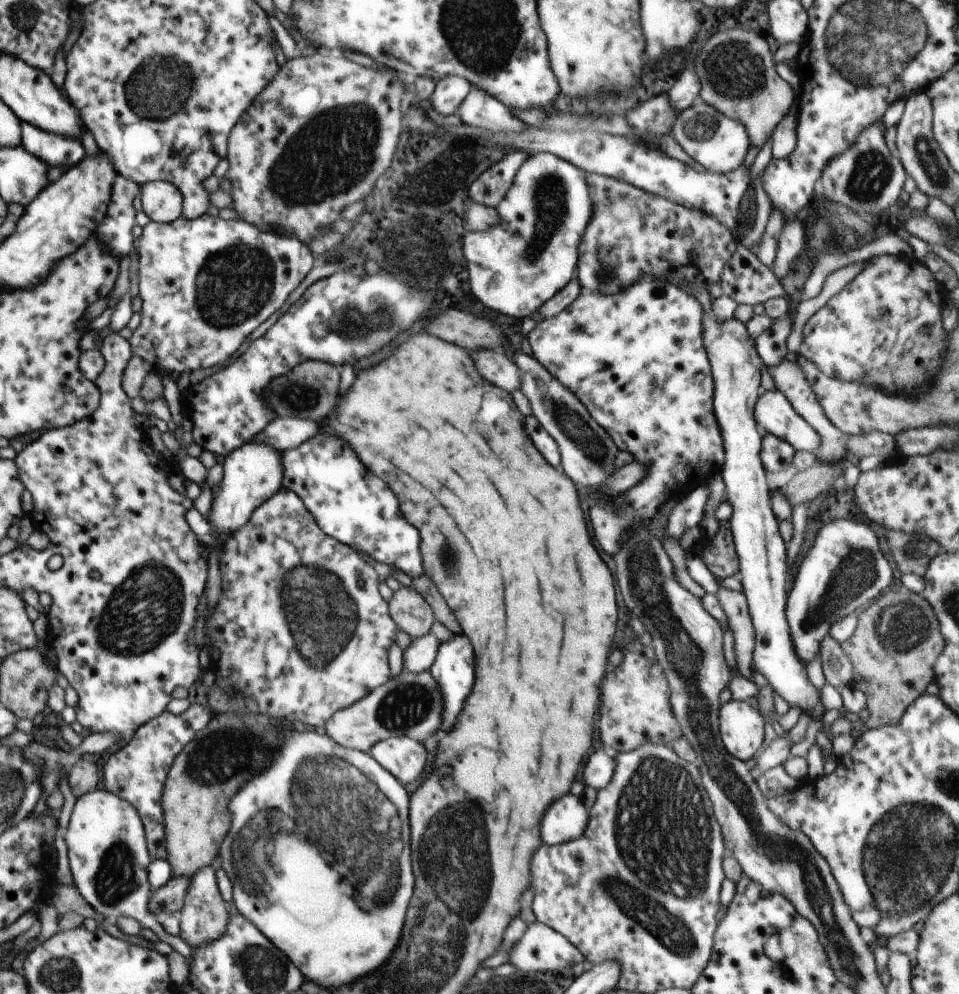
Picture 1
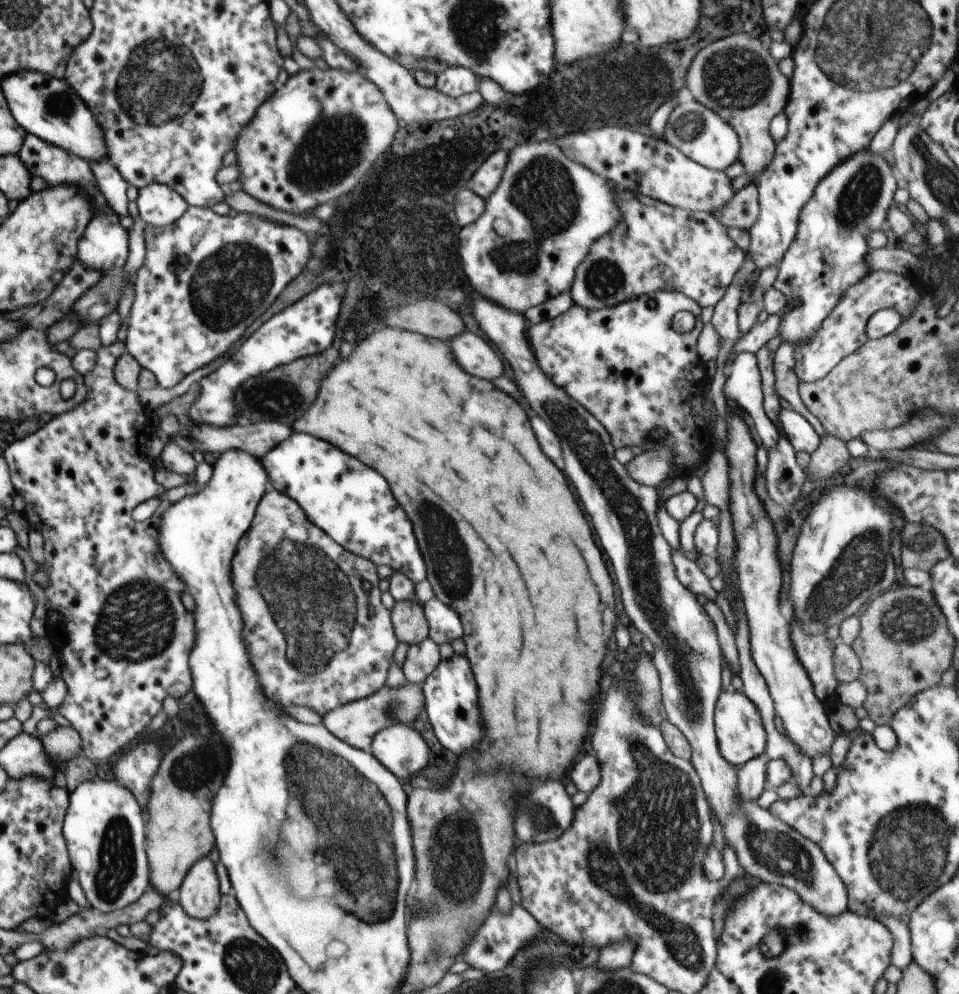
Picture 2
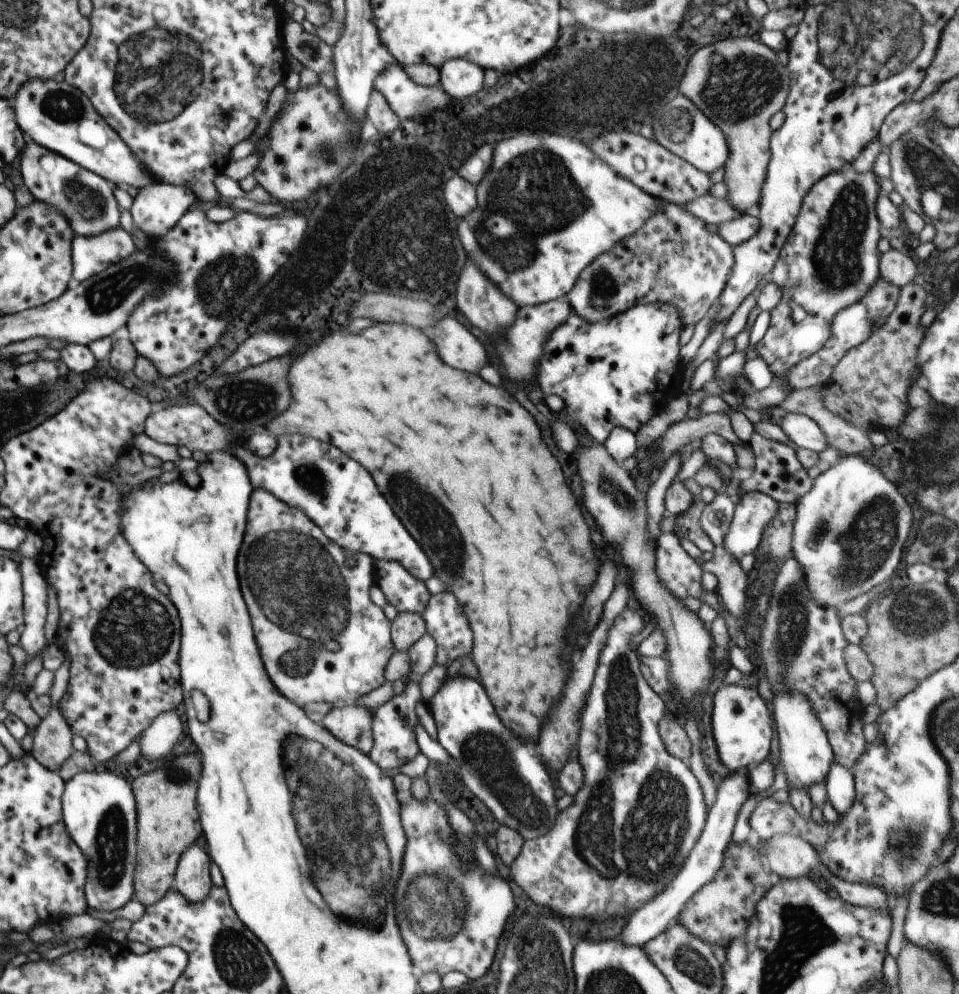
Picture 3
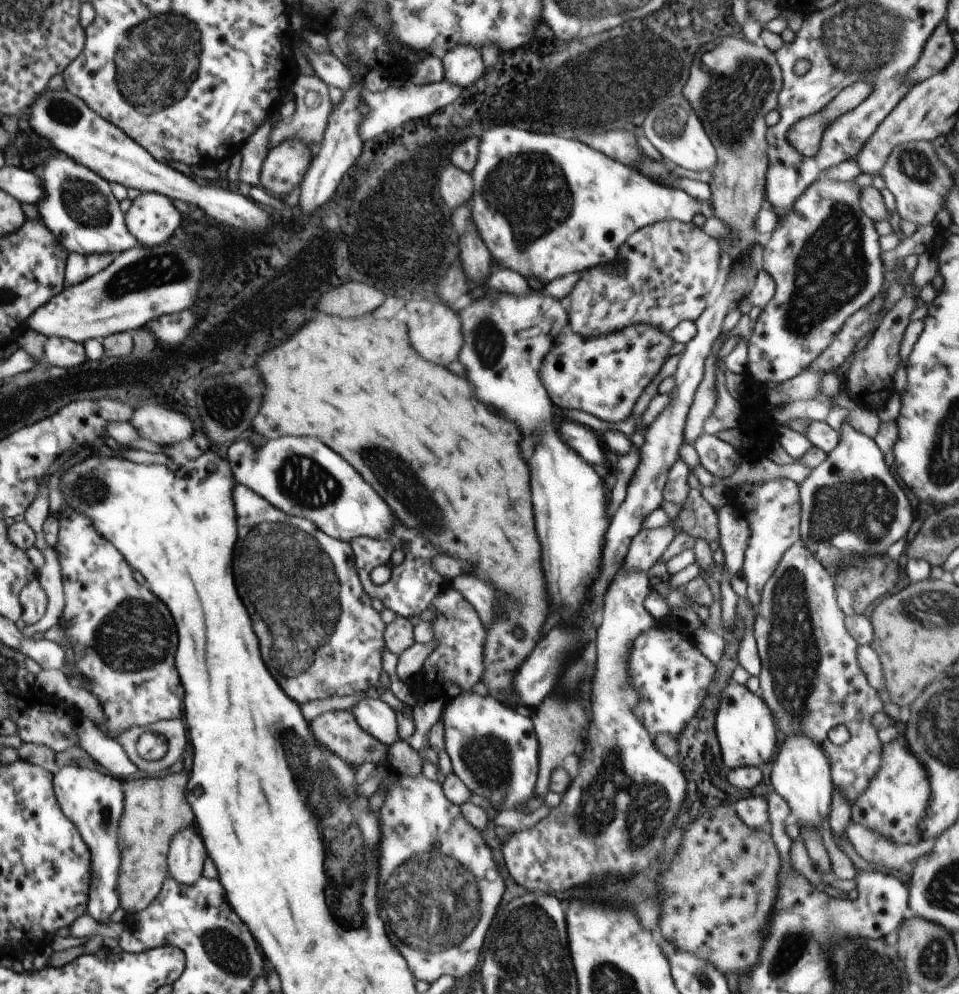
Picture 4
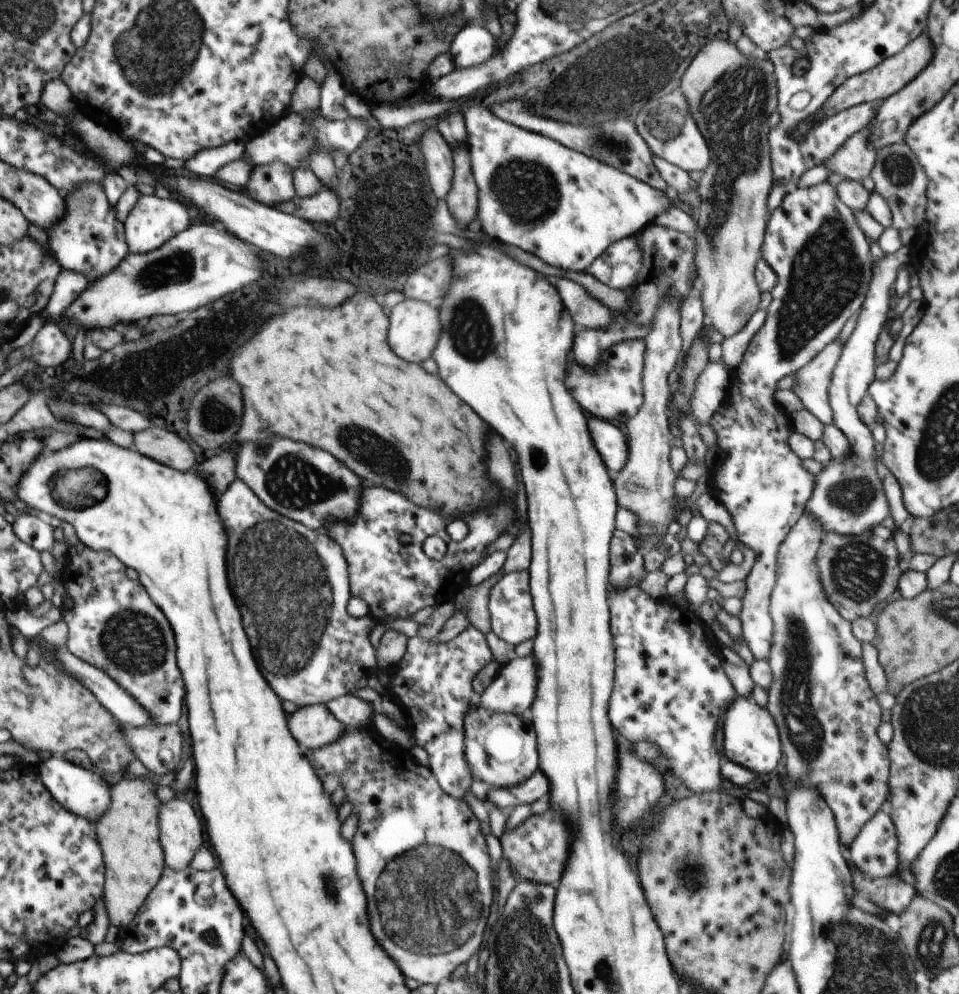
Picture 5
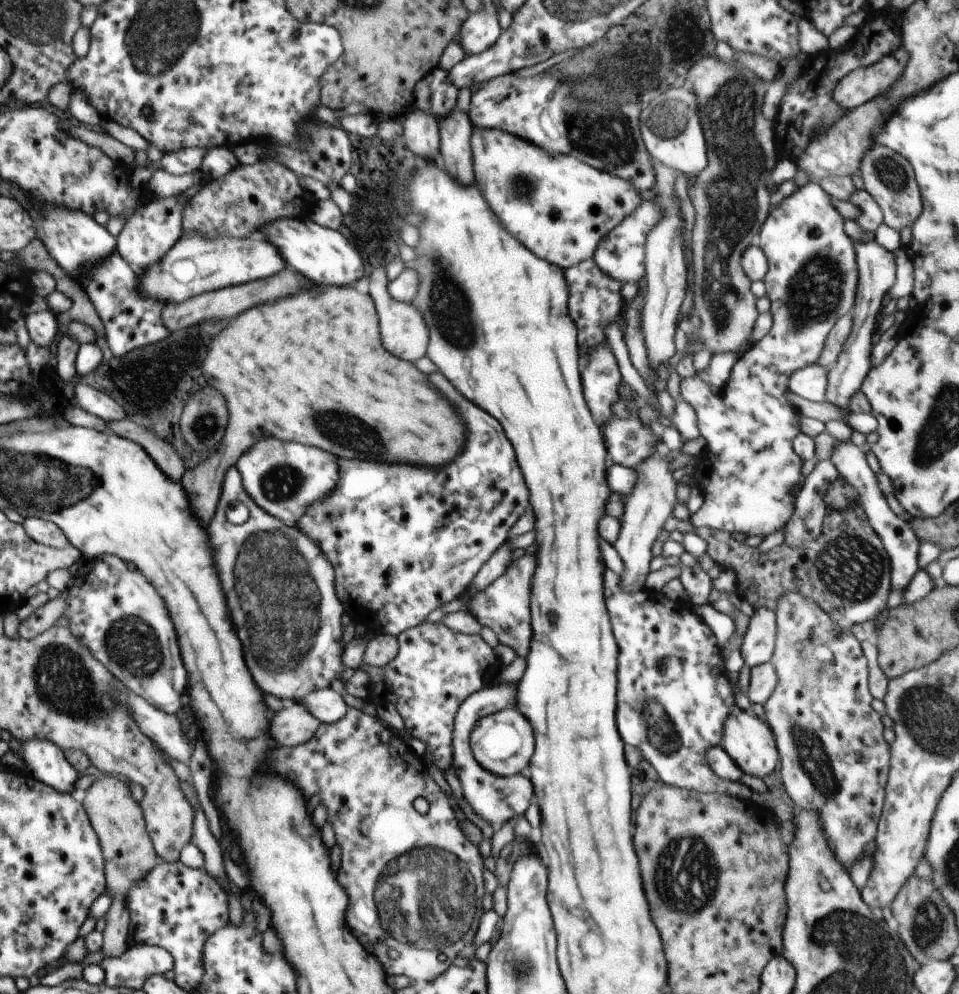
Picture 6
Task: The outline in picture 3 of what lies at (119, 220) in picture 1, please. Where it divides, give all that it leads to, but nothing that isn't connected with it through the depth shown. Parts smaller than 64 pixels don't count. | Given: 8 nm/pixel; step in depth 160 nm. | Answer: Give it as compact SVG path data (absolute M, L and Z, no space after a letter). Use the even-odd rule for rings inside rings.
M122 227L85 237L76 235L72 243L73 280L81 283L105 268L128 258L137 250L133 236Z

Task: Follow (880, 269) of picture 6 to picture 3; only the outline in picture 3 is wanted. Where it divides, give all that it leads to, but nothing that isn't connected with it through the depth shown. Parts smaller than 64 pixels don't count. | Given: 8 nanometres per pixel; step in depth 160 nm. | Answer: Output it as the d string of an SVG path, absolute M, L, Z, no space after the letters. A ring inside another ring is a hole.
M844 455L841 456L839 462L826 472L818 476L813 480L812 488L800 498L797 504L797 513L795 523L793 524L792 542L790 556L797 560L800 564L801 570L804 571L804 576L811 592L813 601L822 608L836 607L841 608L849 600L854 600L866 592L870 592L872 588L878 586L878 584L884 584L886 580L890 580L892 575L895 574L896 566L900 564L900 558L902 558L902 548L904 548L904 542L908 538L908 532L910 532L910 526L912 526L912 520L917 516L915 509L904 499L904 496L896 490L896 486L892 482L888 481L882 472L876 470L866 455Z

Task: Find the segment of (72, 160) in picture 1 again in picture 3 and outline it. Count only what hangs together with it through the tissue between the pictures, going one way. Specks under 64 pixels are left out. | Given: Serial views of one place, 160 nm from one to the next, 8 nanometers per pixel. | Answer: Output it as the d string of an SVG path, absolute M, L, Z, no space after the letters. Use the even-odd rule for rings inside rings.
M26 137L20 158L20 171L26 188L34 198L64 213L76 235L94 236L120 227L122 209L114 197L114 185L99 174L56 154Z

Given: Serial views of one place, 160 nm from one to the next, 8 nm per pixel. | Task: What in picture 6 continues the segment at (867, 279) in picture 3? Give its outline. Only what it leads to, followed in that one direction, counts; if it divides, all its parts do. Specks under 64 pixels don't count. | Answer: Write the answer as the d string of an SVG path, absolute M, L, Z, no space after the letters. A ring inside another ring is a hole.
M811 182L798 188L798 190L794 191L790 196L783 198L780 204L772 206L768 218L761 226L761 231L759 232L760 242L758 242L758 246L766 255L769 264L768 272L763 278L763 281L765 282L767 297L771 302L770 313L773 318L773 323L770 327L770 332L768 332L762 340L752 344L752 346L750 346L750 348L740 357L740 360L736 362L731 370L730 378L724 386L724 391L721 394L713 393L711 388L708 387L701 378L697 377L697 374L692 378L683 378L680 381L682 398L694 407L695 413L697 414L697 425L700 434L707 440L706 455L710 457L710 462L706 462L704 476L700 476L700 483L698 485L703 491L704 500L700 510L697 510L690 518L690 521L695 528L708 527L711 529L728 531L729 533L740 532L740 534L746 534L746 536L760 536L760 538L763 539L764 537L783 529L795 511L797 495L792 493L792 490L794 490L794 488L802 488L805 483L805 476L802 472L803 460L793 449L794 437L801 432L799 427L800 414L795 406L788 400L787 392L790 391L788 388L788 379L790 378L790 375L798 369L803 369L805 366L817 362L825 340L832 330L832 327L836 324L836 321L852 311L852 308L855 305L855 296L859 281L855 243L846 235L843 225L845 219L838 213L836 207L834 207L833 200L834 198L827 192L824 192L824 189L819 184ZM764 607L754 608L754 614L749 617L746 634L740 643L745 664L752 668L771 660L776 631L774 611Z

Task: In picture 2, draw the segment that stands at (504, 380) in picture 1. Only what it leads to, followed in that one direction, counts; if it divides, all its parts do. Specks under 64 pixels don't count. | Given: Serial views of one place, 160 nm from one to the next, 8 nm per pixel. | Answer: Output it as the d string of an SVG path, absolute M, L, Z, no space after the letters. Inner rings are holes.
M464 332L462 336L454 338L450 346L456 354L458 364L466 372L480 376L480 378L486 378L486 380L494 380L494 378L500 378L504 374L504 364L500 360L500 356L478 334Z

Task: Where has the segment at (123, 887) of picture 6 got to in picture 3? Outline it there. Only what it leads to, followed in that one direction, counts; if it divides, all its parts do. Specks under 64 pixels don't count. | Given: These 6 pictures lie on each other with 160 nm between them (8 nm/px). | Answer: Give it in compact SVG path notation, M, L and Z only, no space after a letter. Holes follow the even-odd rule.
M196 754L168 760L168 766L137 776L131 787L137 804L137 867L134 900L145 907L154 904L172 888L176 869L187 848L200 844L202 825L196 806L196 790L202 764Z

